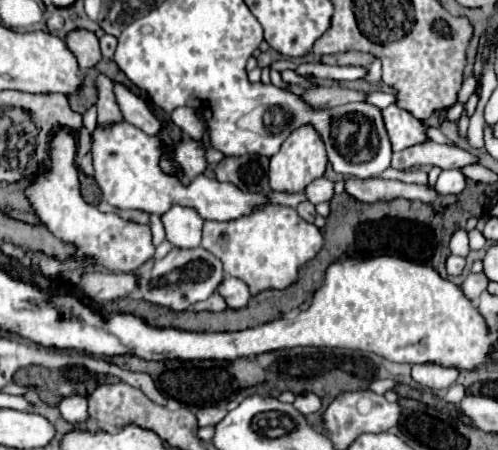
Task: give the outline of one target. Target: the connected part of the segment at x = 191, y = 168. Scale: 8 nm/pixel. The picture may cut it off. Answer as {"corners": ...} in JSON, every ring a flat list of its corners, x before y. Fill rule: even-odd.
{"corners":[[207,135,203,137,201,143,193,141,193,139,183,139,181,143,175,145,175,161,183,167,183,181,191,181,191,177,201,175,207,167,205,161,205,149,207,149]]}

